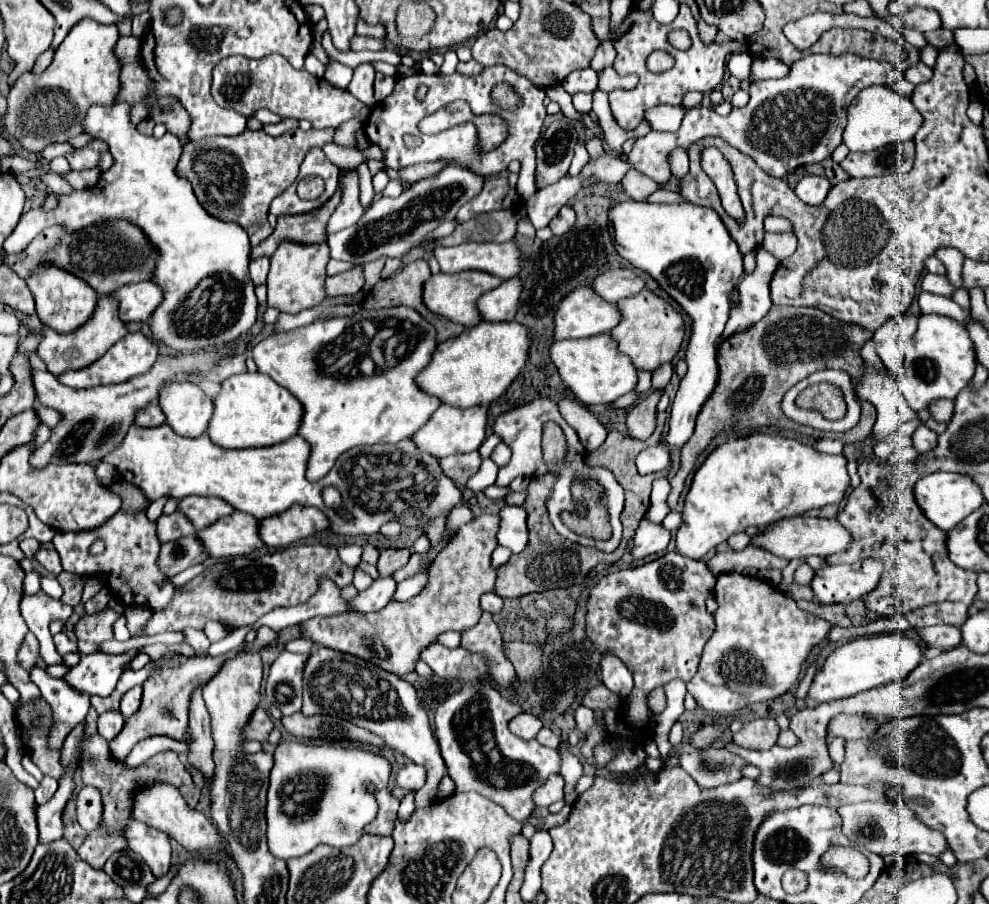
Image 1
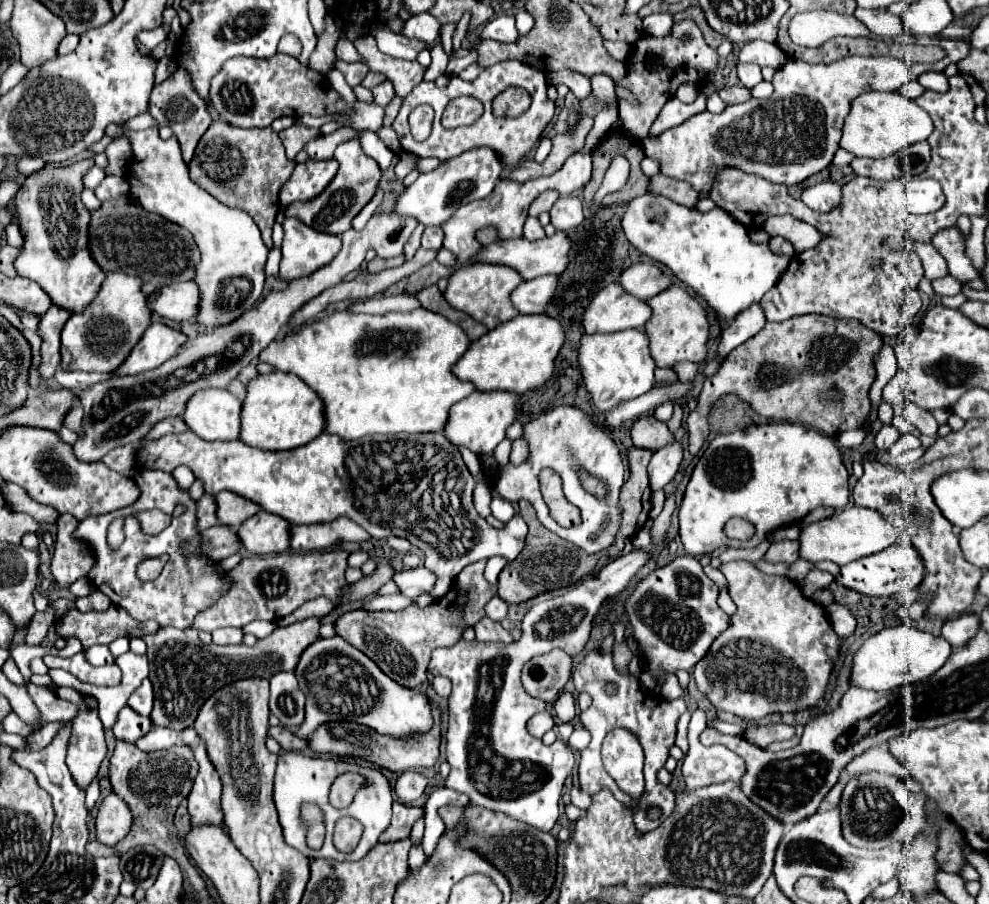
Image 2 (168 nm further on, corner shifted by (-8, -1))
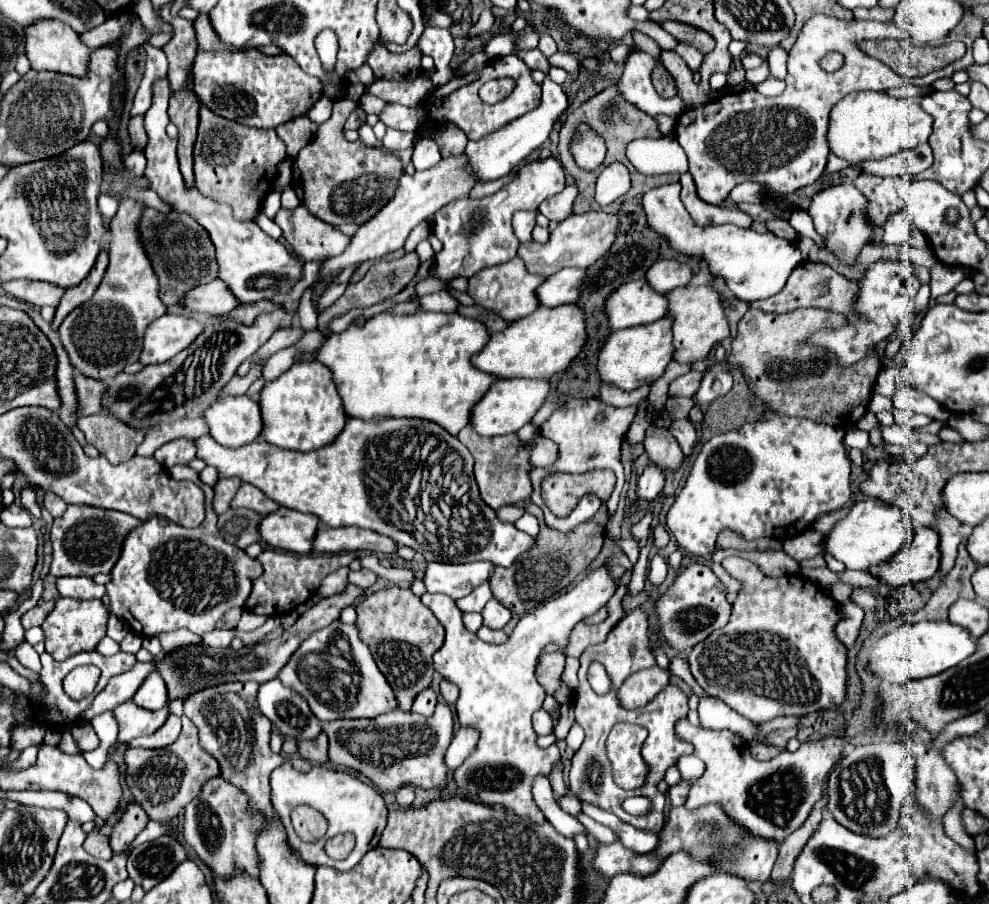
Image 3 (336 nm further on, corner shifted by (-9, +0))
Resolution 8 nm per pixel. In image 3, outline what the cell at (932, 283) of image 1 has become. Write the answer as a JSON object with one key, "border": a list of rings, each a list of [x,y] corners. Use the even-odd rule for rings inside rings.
{"border":[[[937,262],[931,268],[931,282],[929,282],[929,286],[931,286],[931,298],[937,298],[941,294],[951,292],[963,278],[965,278],[965,272],[961,268]]]}

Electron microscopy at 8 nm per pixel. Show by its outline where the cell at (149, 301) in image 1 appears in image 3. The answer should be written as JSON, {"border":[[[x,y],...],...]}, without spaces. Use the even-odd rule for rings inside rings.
{"border":[[[213,280],[209,284],[203,284],[203,286],[189,290],[183,306],[187,310],[195,310],[201,314],[221,316],[221,314],[227,314],[233,308],[237,308],[239,300],[231,294],[227,284],[223,284],[221,280]]]}

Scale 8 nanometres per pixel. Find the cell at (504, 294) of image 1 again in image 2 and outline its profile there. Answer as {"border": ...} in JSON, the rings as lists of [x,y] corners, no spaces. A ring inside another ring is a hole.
{"border":[[[542,275],[538,279],[520,283],[510,297],[518,313],[532,315],[544,311],[544,305],[554,297],[554,289],[556,289],[556,275]]]}

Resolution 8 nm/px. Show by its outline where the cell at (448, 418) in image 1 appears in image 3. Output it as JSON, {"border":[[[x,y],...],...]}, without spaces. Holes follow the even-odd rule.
{"border":[[[529,378],[499,380],[497,384],[491,386],[487,396],[483,396],[483,400],[473,408],[471,422],[481,436],[493,438],[493,436],[501,436],[501,434],[513,434],[519,428],[523,428],[527,422],[533,420],[533,416],[537,414],[541,404],[547,400],[549,390],[551,390],[551,384],[549,384],[549,380],[543,380],[543,378],[539,378],[539,380],[529,380]]]}

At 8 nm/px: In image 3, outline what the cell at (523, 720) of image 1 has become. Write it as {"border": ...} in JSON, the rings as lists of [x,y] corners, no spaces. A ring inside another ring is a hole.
{"border":[[[541,708],[533,714],[533,728],[537,734],[551,734],[553,732],[553,720],[545,712],[545,708]]]}

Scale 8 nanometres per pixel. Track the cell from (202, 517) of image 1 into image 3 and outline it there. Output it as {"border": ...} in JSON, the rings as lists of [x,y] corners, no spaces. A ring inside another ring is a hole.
{"border":[[[243,482],[239,492],[237,492],[237,496],[233,498],[231,508],[239,508],[239,506],[251,508],[251,510],[259,512],[261,516],[267,516],[267,514],[271,514],[271,512],[281,508],[277,502],[271,502],[257,486],[251,486],[249,482]]]}

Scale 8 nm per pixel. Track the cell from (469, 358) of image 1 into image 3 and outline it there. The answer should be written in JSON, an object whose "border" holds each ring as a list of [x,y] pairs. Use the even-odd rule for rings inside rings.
{"border":[[[563,304],[555,308],[539,306],[533,314],[515,320],[509,328],[503,332],[491,334],[491,340],[487,346],[471,358],[471,362],[489,374],[495,374],[499,378],[551,378],[559,372],[563,372],[571,360],[579,354],[583,348],[583,342],[587,342],[585,322],[583,322],[583,310],[575,304]]]}

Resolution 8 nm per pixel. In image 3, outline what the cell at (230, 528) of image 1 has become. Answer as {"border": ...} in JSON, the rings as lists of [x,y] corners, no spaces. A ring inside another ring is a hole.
{"border":[[[281,506],[277,512],[265,516],[259,524],[261,540],[273,548],[309,554],[313,550],[313,538],[319,528],[315,514],[295,512]]]}

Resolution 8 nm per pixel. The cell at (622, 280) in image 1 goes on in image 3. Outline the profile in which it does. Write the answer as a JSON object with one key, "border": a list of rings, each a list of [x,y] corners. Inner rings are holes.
{"border":[[[661,260],[647,272],[647,282],[659,292],[671,292],[679,286],[687,286],[693,278],[693,270],[689,264],[677,260]]]}

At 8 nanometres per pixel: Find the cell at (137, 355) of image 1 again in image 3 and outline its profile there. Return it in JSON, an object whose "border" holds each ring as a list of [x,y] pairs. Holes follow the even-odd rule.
{"border":[[[165,314],[155,320],[145,334],[141,364],[161,364],[185,350],[201,332],[203,324],[183,314]]]}

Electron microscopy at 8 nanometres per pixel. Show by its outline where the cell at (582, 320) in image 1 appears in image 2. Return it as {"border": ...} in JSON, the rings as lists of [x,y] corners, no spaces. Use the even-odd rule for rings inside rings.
{"border":[[[610,285],[586,305],[582,315],[584,333],[612,333],[622,329],[642,329],[650,319],[650,307],[622,291],[620,285]]]}

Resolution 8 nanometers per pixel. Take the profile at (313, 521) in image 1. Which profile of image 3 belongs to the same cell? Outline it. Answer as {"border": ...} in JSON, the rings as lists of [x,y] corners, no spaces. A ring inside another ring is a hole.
{"border":[[[321,526],[315,536],[313,550],[325,554],[339,554],[339,552],[383,552],[393,554],[397,552],[399,544],[385,534],[363,530],[363,528],[329,528]]]}

